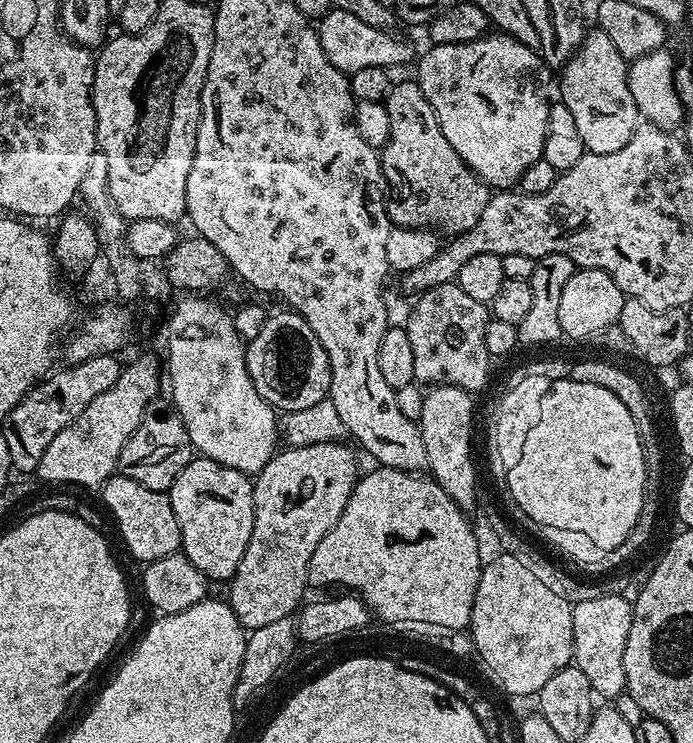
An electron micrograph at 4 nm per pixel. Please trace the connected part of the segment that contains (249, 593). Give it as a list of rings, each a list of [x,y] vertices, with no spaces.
[[[331,440],[301,448],[285,447],[277,451],[270,462],[266,462],[261,472],[255,473],[252,485],[256,507],[254,530],[250,534],[246,554],[242,554],[242,562],[238,562],[238,570],[227,585],[229,588],[228,596],[226,595],[227,603],[232,605],[241,628],[251,630],[270,622],[278,622],[278,618],[292,616],[301,607],[305,599],[304,591],[309,591],[310,588],[308,567],[314,549],[334,526],[334,522],[342,518],[342,510],[346,510],[346,502],[358,479],[356,464],[342,445],[343,443]]]

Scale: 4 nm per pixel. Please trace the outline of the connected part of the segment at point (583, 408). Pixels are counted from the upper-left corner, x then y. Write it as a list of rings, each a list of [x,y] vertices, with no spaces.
[[[573,380],[556,381],[556,388],[552,388],[552,396],[548,396],[545,403],[545,414],[541,419],[540,427],[536,428],[536,432],[523,447],[524,461],[522,466],[517,467],[518,475],[512,480],[513,487],[507,493],[510,500],[520,504],[520,508],[533,520],[536,524],[548,530],[572,531],[578,530],[585,533],[590,538],[590,542],[594,547],[601,545],[613,545],[616,549],[625,542],[627,536],[634,530],[635,523],[638,522],[639,512],[643,506],[643,490],[646,486],[647,466],[644,461],[643,442],[640,439],[640,431],[637,428],[636,420],[630,414],[630,410],[626,410],[626,406],[622,406],[622,402],[618,402],[618,398],[614,398],[614,394],[610,394],[610,390],[606,390],[602,386],[594,386],[594,382],[574,382]]]

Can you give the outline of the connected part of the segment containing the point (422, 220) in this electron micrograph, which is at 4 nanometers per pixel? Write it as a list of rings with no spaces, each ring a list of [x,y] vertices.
[[[408,78],[401,84],[400,81],[393,83],[384,105],[386,114],[390,114],[390,138],[378,155],[386,185],[388,219],[397,228],[427,228],[437,234],[448,232],[449,237],[470,230],[470,226],[478,222],[478,214],[486,210],[490,189],[462,158],[458,158],[458,150],[446,142],[446,134],[442,134],[442,126],[438,126],[438,118],[430,102],[426,102],[426,94],[422,94],[415,79]]]

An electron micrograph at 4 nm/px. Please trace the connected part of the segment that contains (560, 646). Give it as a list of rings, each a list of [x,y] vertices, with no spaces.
[[[497,554],[492,561],[485,563],[480,570],[478,590],[474,594],[474,610],[470,635],[475,644],[475,655],[480,656],[488,672],[500,683],[504,692],[512,696],[535,697],[558,674],[558,670],[573,663],[572,643],[574,642],[574,622],[572,621],[572,604],[554,594],[545,583],[541,583],[533,571],[505,554]]]

